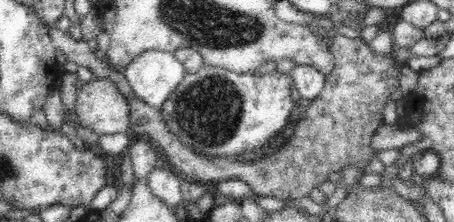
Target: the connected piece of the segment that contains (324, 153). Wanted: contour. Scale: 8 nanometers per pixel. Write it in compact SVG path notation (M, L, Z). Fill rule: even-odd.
M48 25L52 45L65 53L70 61L80 67L88 67L94 79L111 79L116 88L130 101L131 118L129 133L142 135L152 143L162 147L177 173L196 183L208 181L245 181L253 191L252 196L260 202L276 205L288 199L300 199L310 195L322 181L328 181L330 173L338 173L344 167L362 167L370 162L376 152L371 148L371 137L383 124L382 109L392 93L400 90L398 64L372 50L363 39L352 39L342 34L330 37L331 52L335 59L330 73L325 74L324 89L315 97L308 108L298 117L290 139L286 139L278 149L260 159L239 161L224 157L206 157L185 146L178 137L170 133L164 123L161 110L145 104L128 86L124 74L111 67L100 54L95 55L88 43L76 40L68 31L61 31L56 25Z

